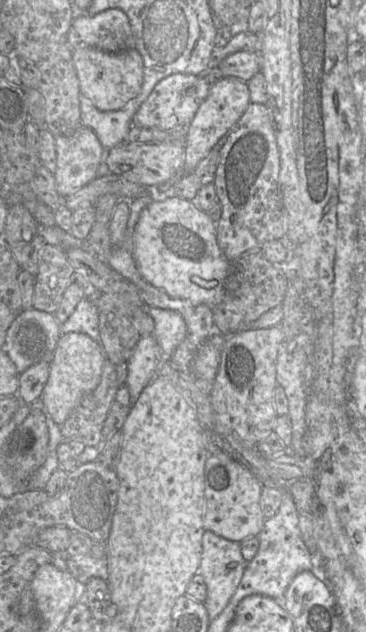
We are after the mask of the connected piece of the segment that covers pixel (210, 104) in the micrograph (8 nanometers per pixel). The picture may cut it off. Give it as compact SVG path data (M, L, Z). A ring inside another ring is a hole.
M223 77L210 86L205 100L188 125L185 142L184 175L193 173L198 163L217 145L220 148L233 126L251 103L247 82L233 77Z

